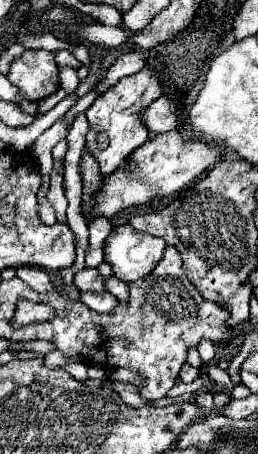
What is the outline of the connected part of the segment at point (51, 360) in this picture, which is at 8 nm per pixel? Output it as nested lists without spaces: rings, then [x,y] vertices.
[[[51,351],[51,353],[47,353],[47,355],[43,357],[43,363],[45,363],[45,367],[59,369],[59,367],[63,367],[63,365],[71,363],[71,359],[65,359],[61,351]]]

